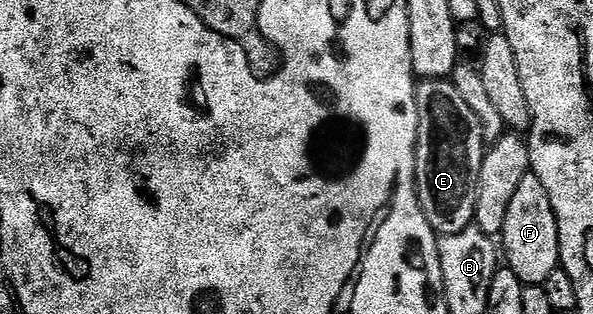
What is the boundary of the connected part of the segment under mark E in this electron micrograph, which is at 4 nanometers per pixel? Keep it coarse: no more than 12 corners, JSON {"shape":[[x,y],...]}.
{"shape":[[445,78],[419,81],[414,176],[435,234],[474,226],[484,133]]}

